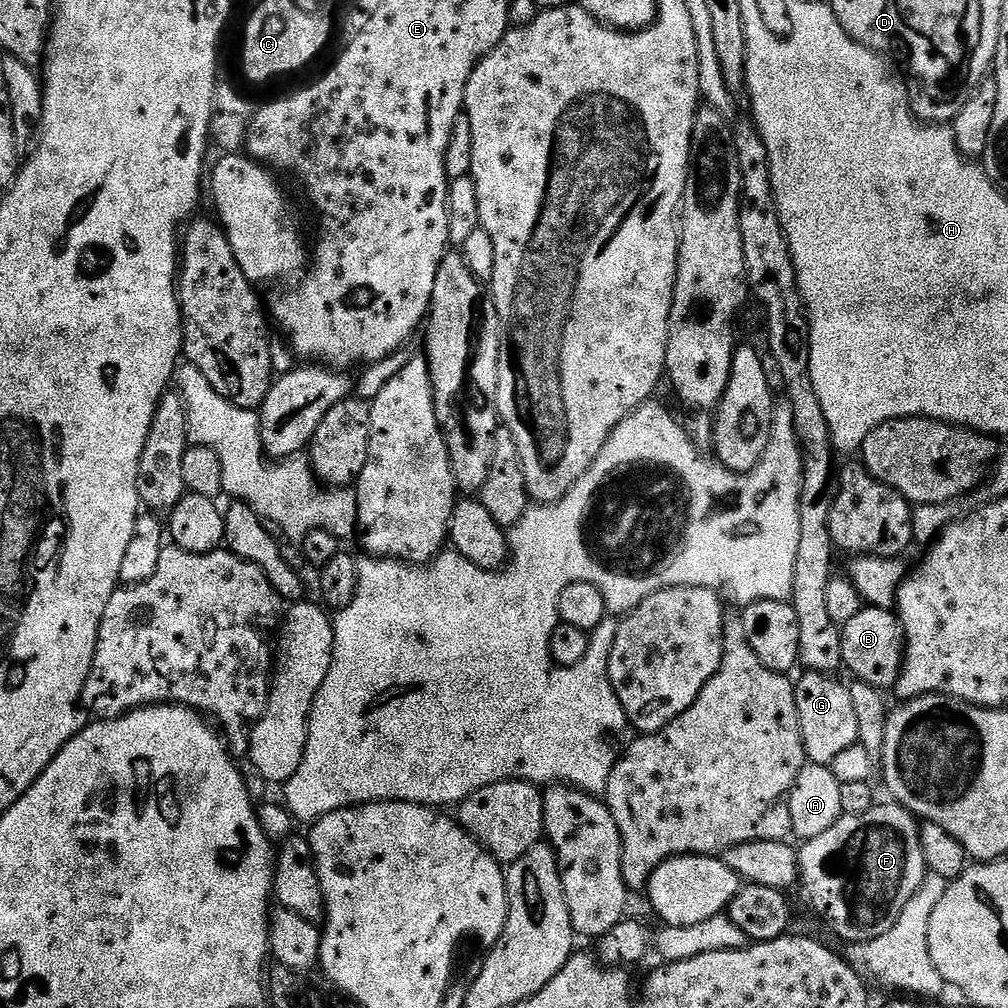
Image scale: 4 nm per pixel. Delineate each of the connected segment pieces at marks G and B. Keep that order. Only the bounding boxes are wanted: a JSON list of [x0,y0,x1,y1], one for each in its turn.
[[795,671,860,766],[840,607,904,690]]

